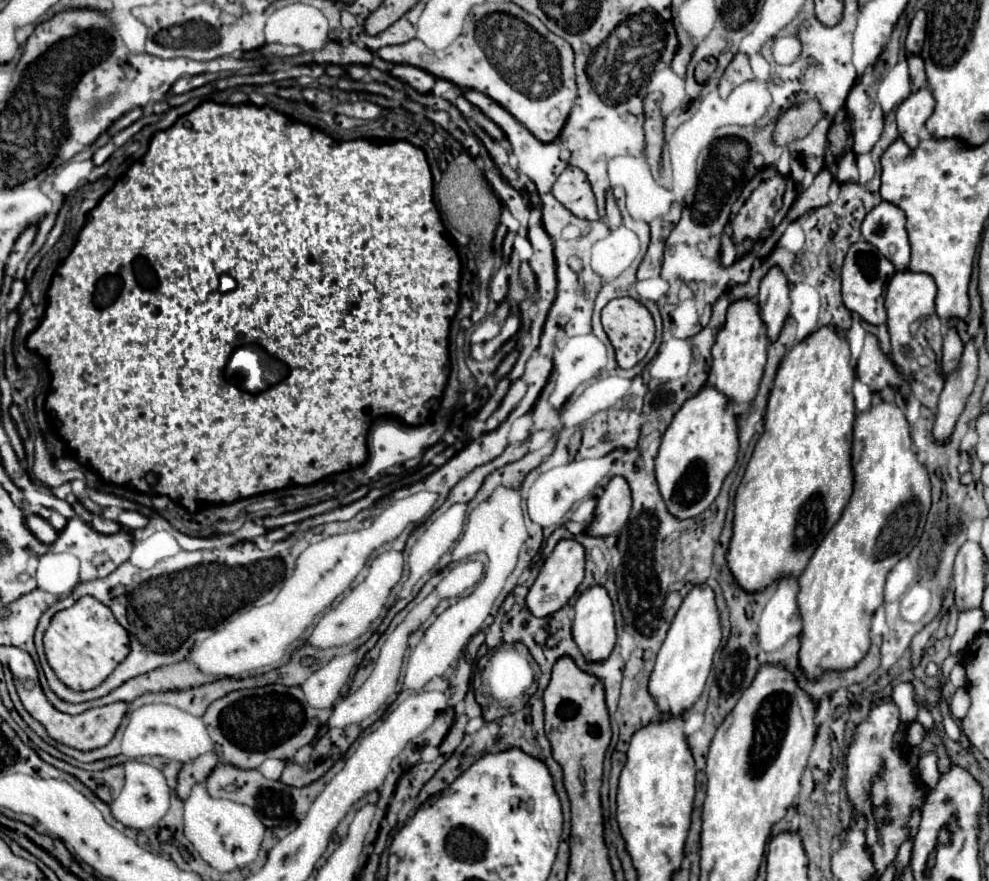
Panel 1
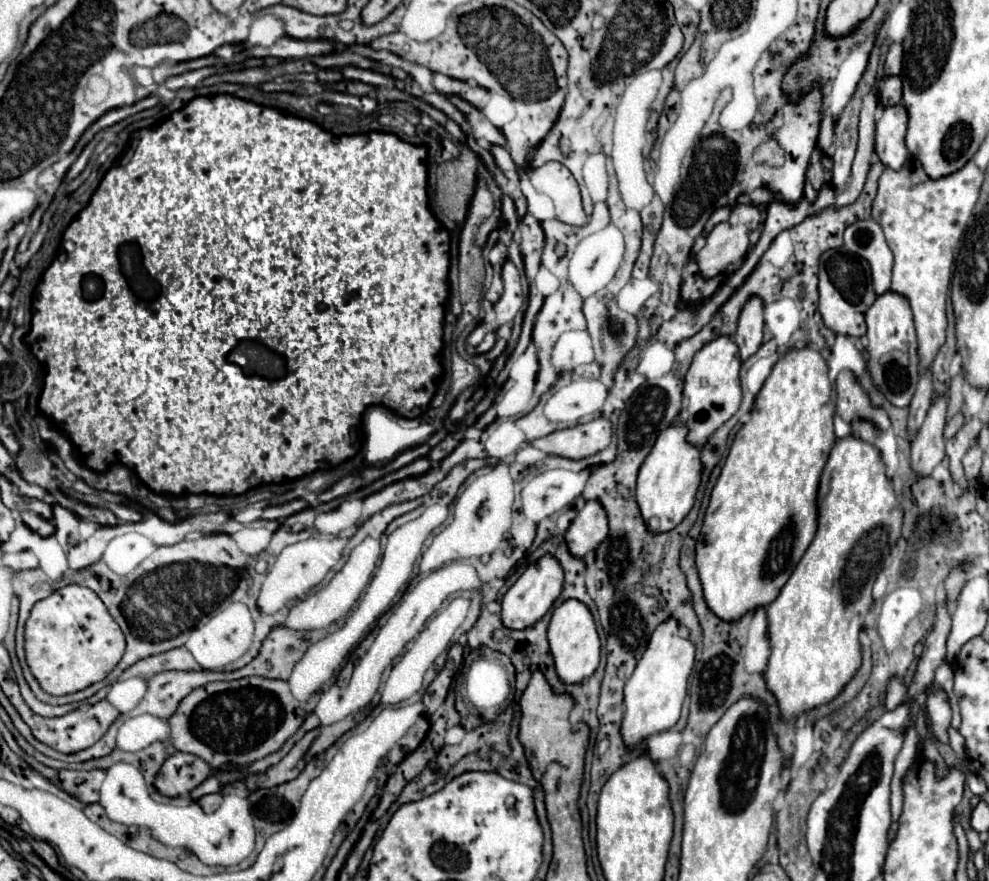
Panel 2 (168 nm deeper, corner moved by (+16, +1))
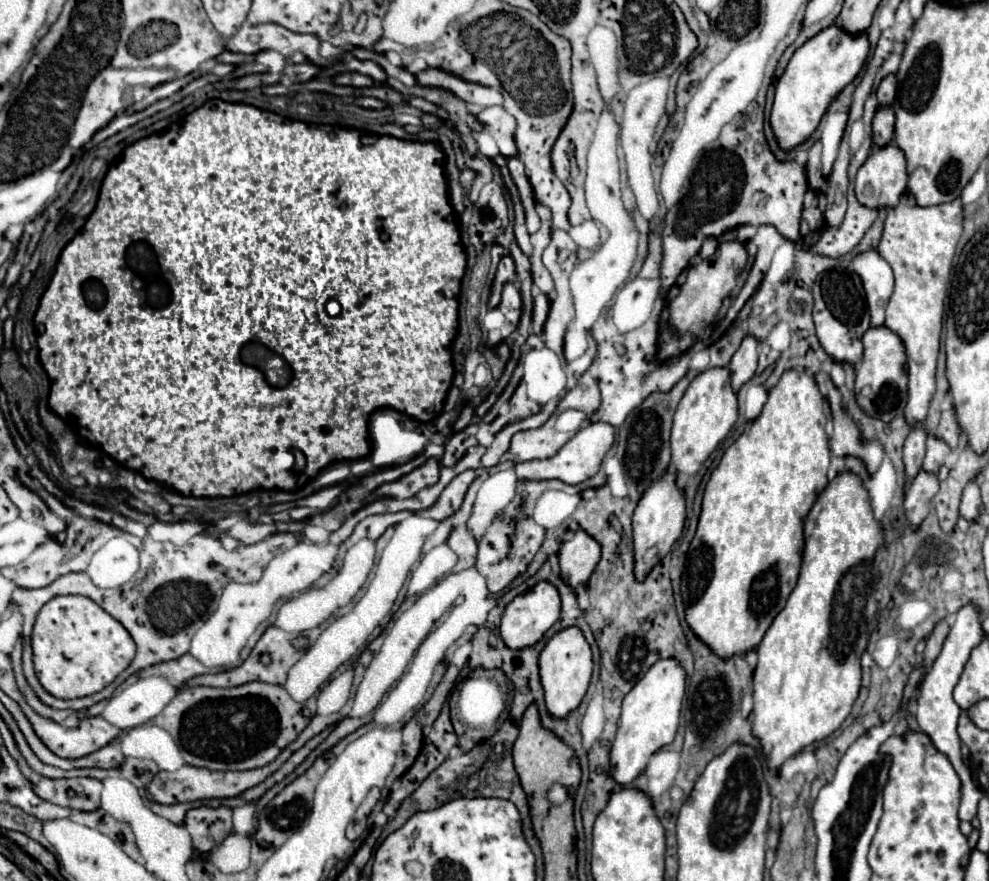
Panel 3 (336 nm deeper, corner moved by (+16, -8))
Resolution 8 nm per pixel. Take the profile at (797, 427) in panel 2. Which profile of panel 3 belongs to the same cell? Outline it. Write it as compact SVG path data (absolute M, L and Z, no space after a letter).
M786 370L778 384L768 392L768 402L762 414L730 448L726 448L718 468L712 472L704 488L698 530L686 554L686 572L682 572L680 592L690 630L718 658L728 660L754 650L796 586L800 550L804 548L804 518L816 502L816 496L828 484L826 472L830 464L830 448L824 432L826 418L822 414L822 402L824 398L812 376Z

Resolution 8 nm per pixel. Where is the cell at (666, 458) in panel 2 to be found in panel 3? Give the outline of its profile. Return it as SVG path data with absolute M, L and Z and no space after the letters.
M666 472L660 480L656 480L638 502L632 520L632 538L634 538L634 576L638 582L646 578L646 574L670 552L674 542L680 538L684 520L686 520L686 506L684 494L676 486L676 474Z

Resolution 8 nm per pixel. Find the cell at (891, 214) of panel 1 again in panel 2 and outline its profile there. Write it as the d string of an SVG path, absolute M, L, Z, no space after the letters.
M872 219L854 221L844 231L844 247L860 257L864 257L872 267L872 281L876 293L886 293L890 289L892 275L892 251L884 241L880 225Z

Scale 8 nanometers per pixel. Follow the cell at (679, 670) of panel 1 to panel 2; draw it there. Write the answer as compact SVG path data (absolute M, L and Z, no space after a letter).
M668 617L668 621L662 621L654 629L642 659L638 661L632 677L626 681L624 687L624 707L626 707L622 721L624 743L636 745L648 735L666 731L676 725L686 697L688 677L694 667L694 653L696 647L688 637L680 637L680 623L674 617Z

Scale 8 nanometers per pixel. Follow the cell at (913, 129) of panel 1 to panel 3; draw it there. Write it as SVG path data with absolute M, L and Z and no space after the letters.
M888 144L886 148L872 150L870 158L858 170L854 192L856 192L856 198L862 206L876 208L876 210L878 208L892 208L900 200L900 196L906 192L906 180L908 180L908 174L906 174L904 154L894 144Z

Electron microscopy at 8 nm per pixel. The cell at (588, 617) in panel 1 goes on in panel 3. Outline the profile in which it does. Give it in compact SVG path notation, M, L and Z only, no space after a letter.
M574 626L558 632L556 636L552 636L548 640L544 650L540 652L538 664L540 664L544 700L546 700L546 708L548 708L550 716L566 718L582 702L582 698L588 690L588 684L590 684L590 676L592 676L592 650L590 650L586 638Z

